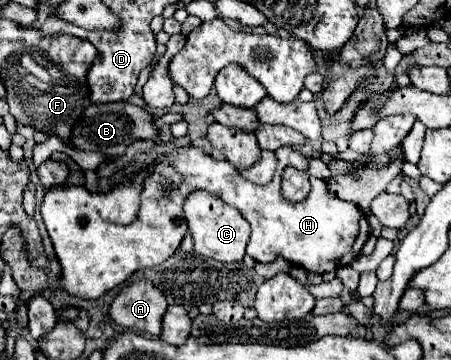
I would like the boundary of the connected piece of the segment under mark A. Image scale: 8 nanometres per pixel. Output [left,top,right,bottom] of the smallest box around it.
[109,280,167,336]

